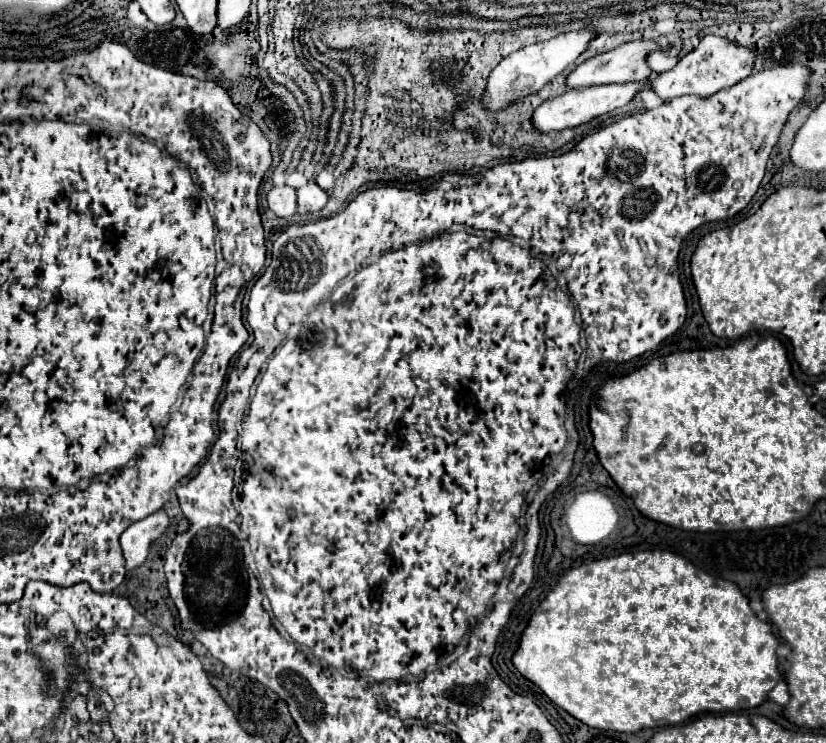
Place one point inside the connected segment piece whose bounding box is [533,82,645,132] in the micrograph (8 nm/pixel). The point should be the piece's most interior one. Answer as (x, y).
(576, 107)

